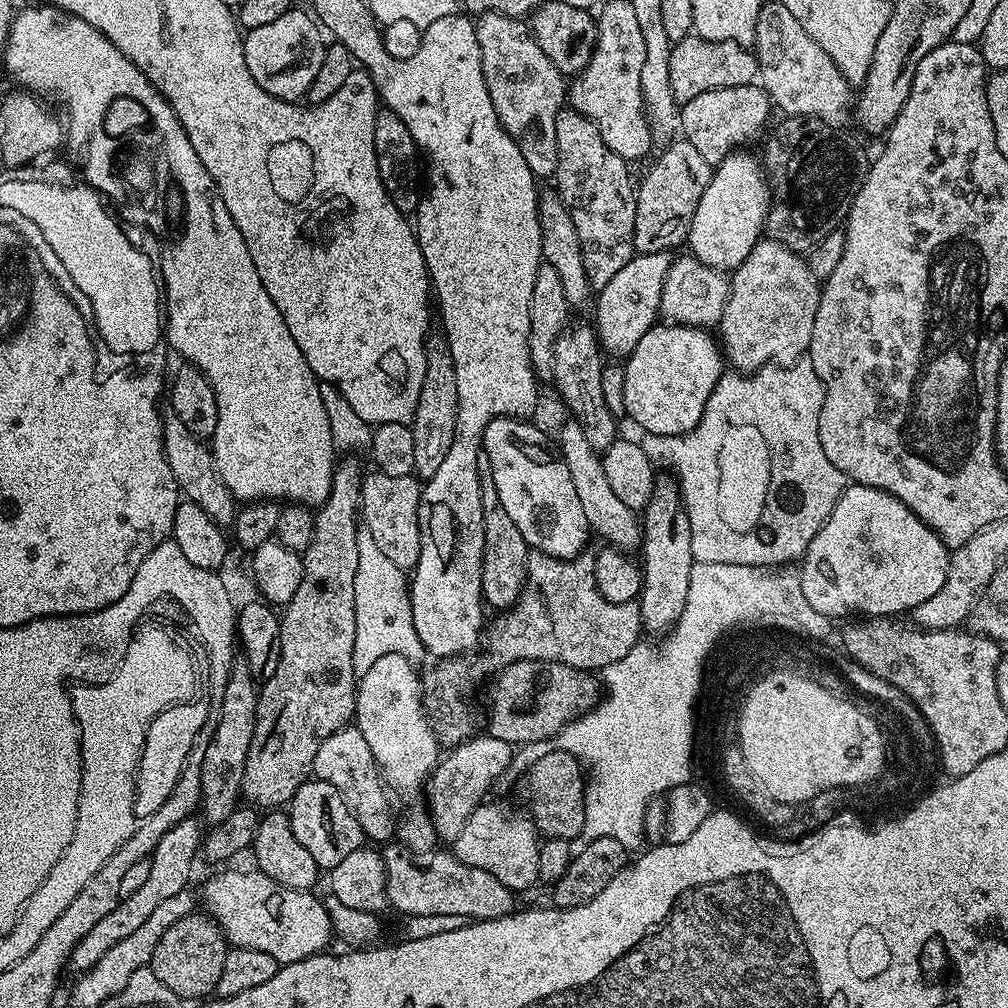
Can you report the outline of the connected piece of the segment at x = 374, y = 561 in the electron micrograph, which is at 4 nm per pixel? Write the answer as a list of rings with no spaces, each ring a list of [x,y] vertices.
[[[361,526],[356,535],[358,538],[358,575],[354,577],[354,610],[356,611],[356,633],[354,634],[354,662],[352,670],[357,677],[366,674],[378,658],[393,652],[402,654],[407,660],[419,661],[419,656],[425,655],[424,643],[418,636],[418,630],[415,629],[415,620],[412,617],[412,597],[410,595],[410,580],[406,575],[405,569],[394,566],[382,550],[378,550],[378,542],[370,538],[370,530]]]

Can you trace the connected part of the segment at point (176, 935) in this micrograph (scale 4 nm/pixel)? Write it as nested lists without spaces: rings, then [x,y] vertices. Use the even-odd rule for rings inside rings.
[[[193,914],[178,918],[178,922],[174,922],[174,926],[170,926],[170,930],[162,934],[162,938],[158,938],[150,967],[158,982],[174,990],[176,996],[188,1002],[196,999],[199,1001],[215,993],[229,947],[228,941],[224,939],[224,932],[211,916]]]

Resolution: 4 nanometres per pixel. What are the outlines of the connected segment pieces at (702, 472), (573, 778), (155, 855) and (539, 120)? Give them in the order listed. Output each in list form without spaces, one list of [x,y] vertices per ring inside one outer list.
[[[773,362],[756,369],[751,374],[741,374],[735,370],[725,371],[720,381],[714,386],[710,398],[706,398],[706,410],[702,410],[702,418],[694,430],[683,436],[659,436],[647,433],[639,441],[642,450],[653,462],[659,462],[665,456],[676,467],[675,479],[680,485],[680,493],[684,498],[684,509],[690,522],[690,550],[693,561],[697,564],[706,562],[722,562],[730,566],[770,566],[771,564],[791,565],[803,557],[804,551],[810,546],[814,534],[828,521],[838,498],[844,493],[846,478],[830,458],[826,458],[826,450],[822,450],[822,442],[818,438],[818,414],[824,401],[824,384],[818,374],[807,362],[797,362],[787,366]]]
[[[551,750],[540,756],[528,768],[524,784],[528,787],[527,811],[541,837],[575,841],[584,830],[584,789],[586,772],[569,752]]]
[[[189,818],[166,830],[166,834],[162,834],[162,838],[156,843],[156,849],[150,854],[150,875],[146,878],[145,884],[134,890],[134,894],[123,897],[116,908],[110,910],[110,914],[106,914],[106,918],[94,922],[90,934],[83,936],[74,946],[70,957],[70,968],[73,968],[73,973],[79,974],[90,970],[90,966],[94,966],[94,962],[98,962],[98,958],[102,958],[102,954],[110,950],[110,946],[126,938],[126,934],[134,934],[134,930],[138,930],[138,926],[142,926],[142,922],[150,918],[154,906],[159,906],[165,898],[185,891],[189,887],[188,879],[192,876],[192,863],[195,862],[196,856],[198,860],[201,848],[202,824],[199,819]]]
[[[481,12],[475,21],[478,34],[478,50],[482,54],[482,74],[486,82],[486,90],[490,94],[490,102],[494,102],[494,110],[498,114],[500,124],[510,134],[510,138],[522,150],[522,158],[526,158],[526,166],[530,166],[532,175],[537,178],[555,177],[558,166],[558,138],[556,137],[556,119],[560,109],[566,104],[566,78],[542,54],[542,46],[532,36],[531,27],[523,19],[497,12]]]

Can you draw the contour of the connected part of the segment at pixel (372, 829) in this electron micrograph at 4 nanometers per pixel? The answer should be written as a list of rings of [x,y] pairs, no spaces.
[[[349,726],[330,734],[322,746],[318,746],[318,754],[314,754],[312,776],[322,782],[330,782],[338,794],[346,802],[346,806],[358,818],[358,826],[362,826],[365,837],[369,841],[384,840],[388,842],[394,836],[394,820],[392,822],[392,804],[388,801],[389,789],[380,775],[374,754],[370,754],[370,746],[366,738],[355,726]]]

